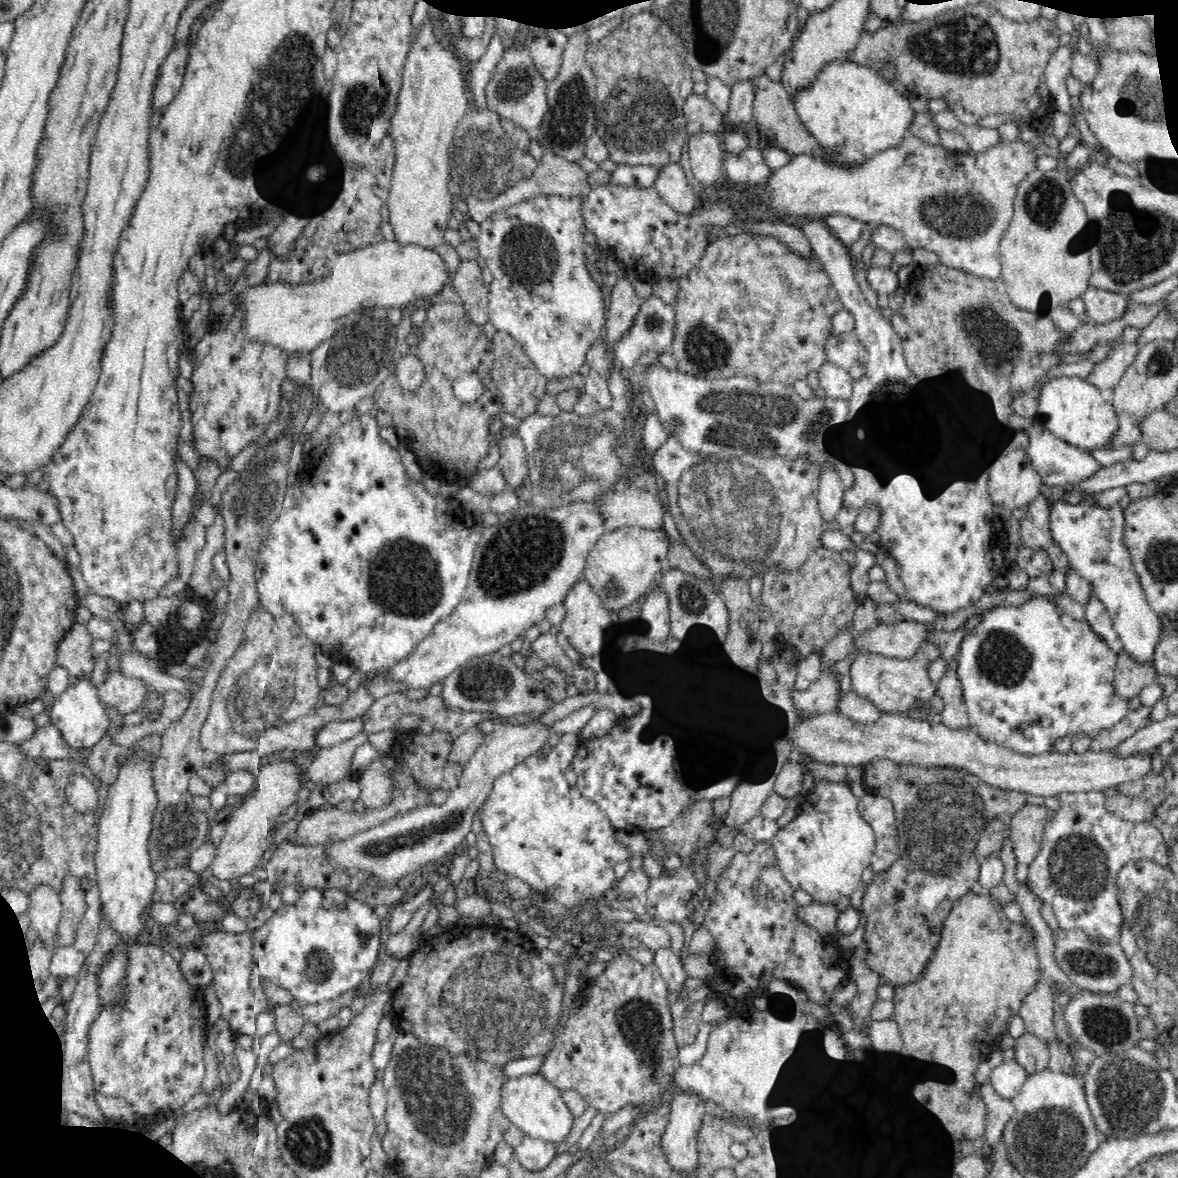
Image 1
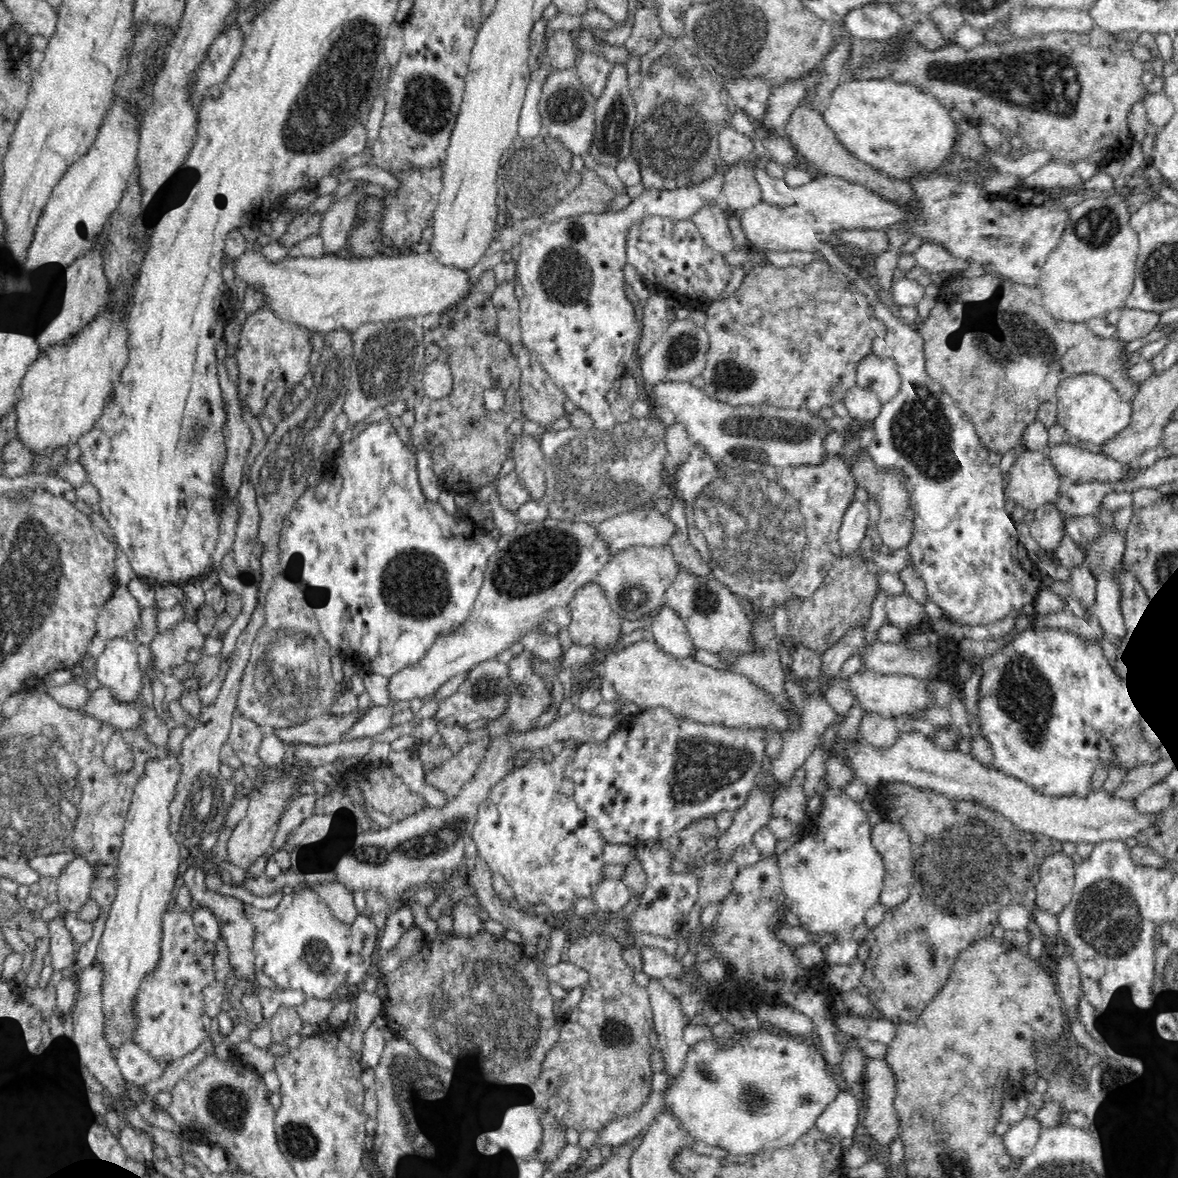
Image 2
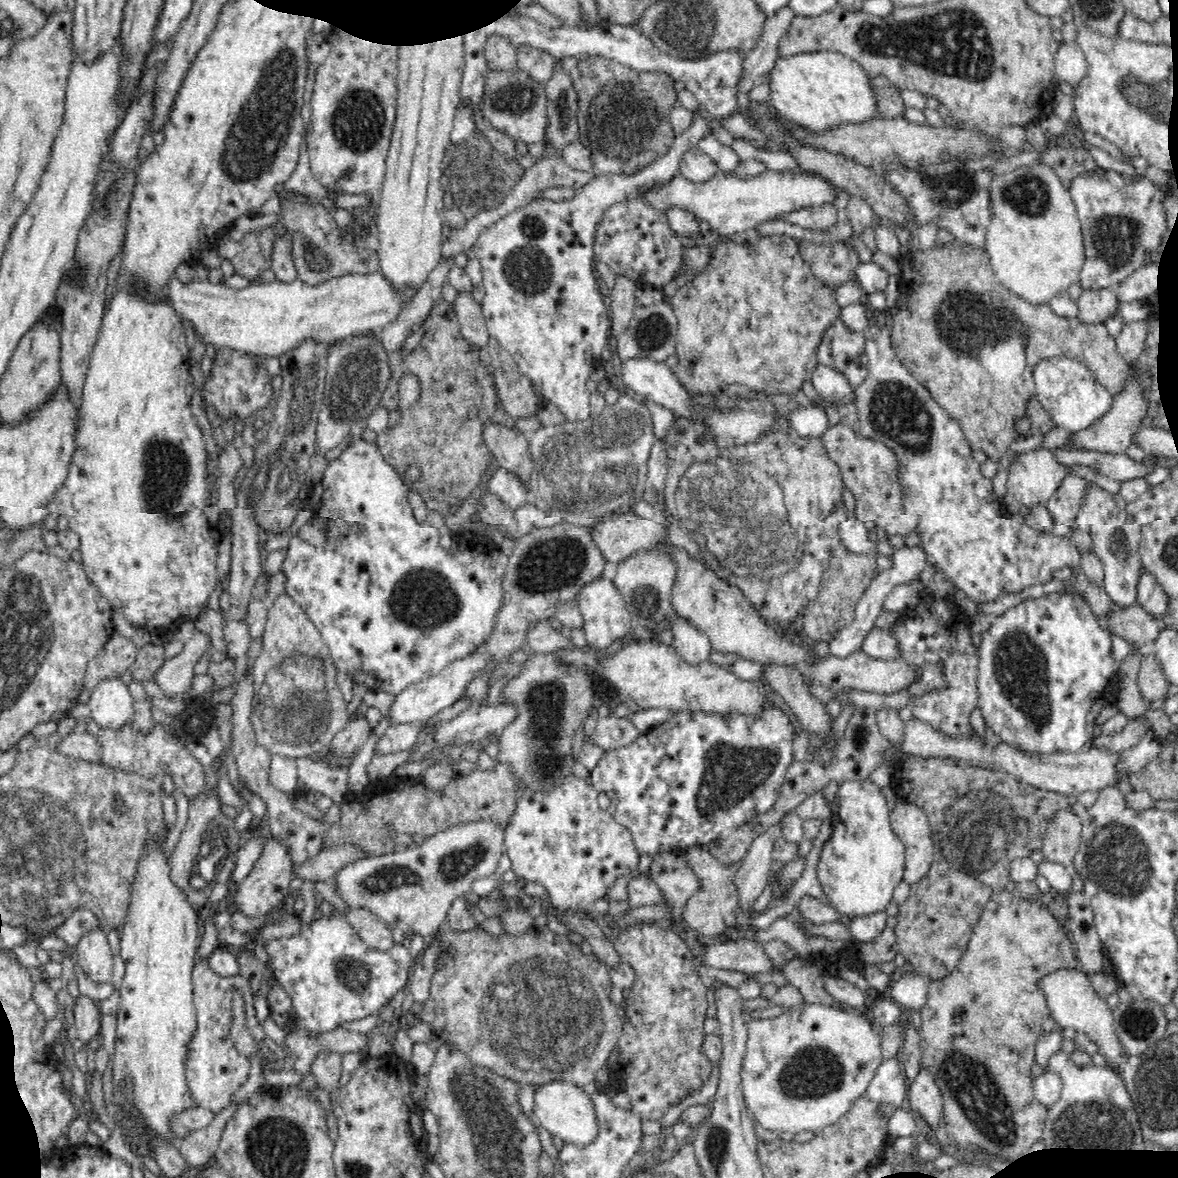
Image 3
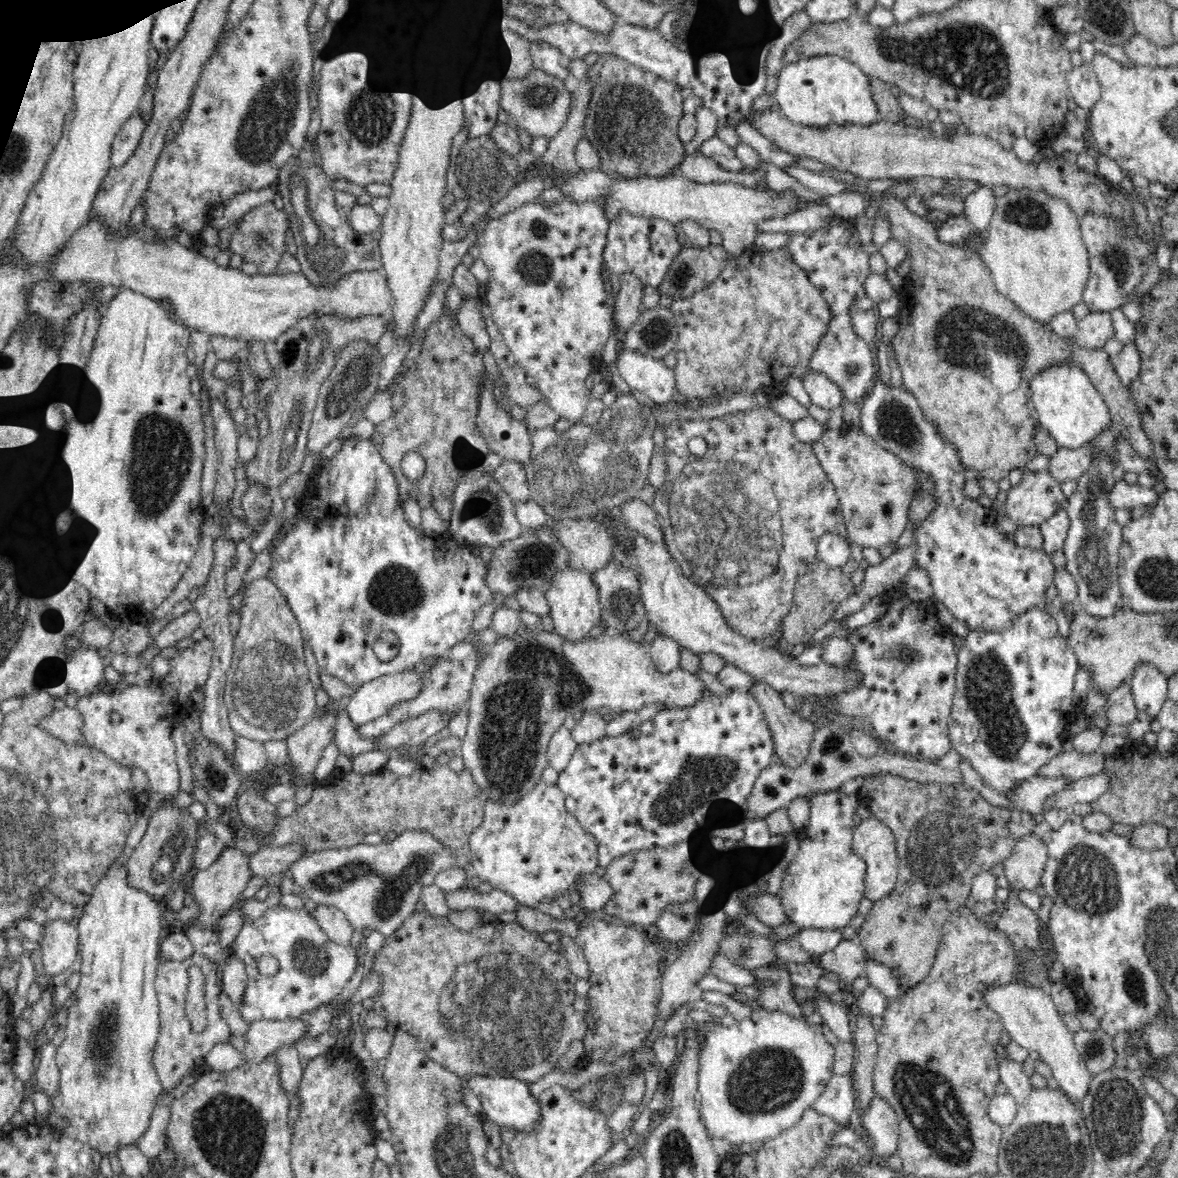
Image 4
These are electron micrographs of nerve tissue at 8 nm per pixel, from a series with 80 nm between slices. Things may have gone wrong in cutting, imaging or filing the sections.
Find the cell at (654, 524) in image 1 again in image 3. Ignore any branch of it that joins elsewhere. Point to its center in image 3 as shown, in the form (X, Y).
(618, 537)

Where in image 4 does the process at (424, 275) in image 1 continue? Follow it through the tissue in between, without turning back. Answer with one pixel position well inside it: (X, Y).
(224, 302)

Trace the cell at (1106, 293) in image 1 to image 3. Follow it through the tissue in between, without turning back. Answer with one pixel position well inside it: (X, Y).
(1095, 306)

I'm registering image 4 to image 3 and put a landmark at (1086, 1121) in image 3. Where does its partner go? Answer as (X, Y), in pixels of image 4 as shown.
(1039, 1139)

